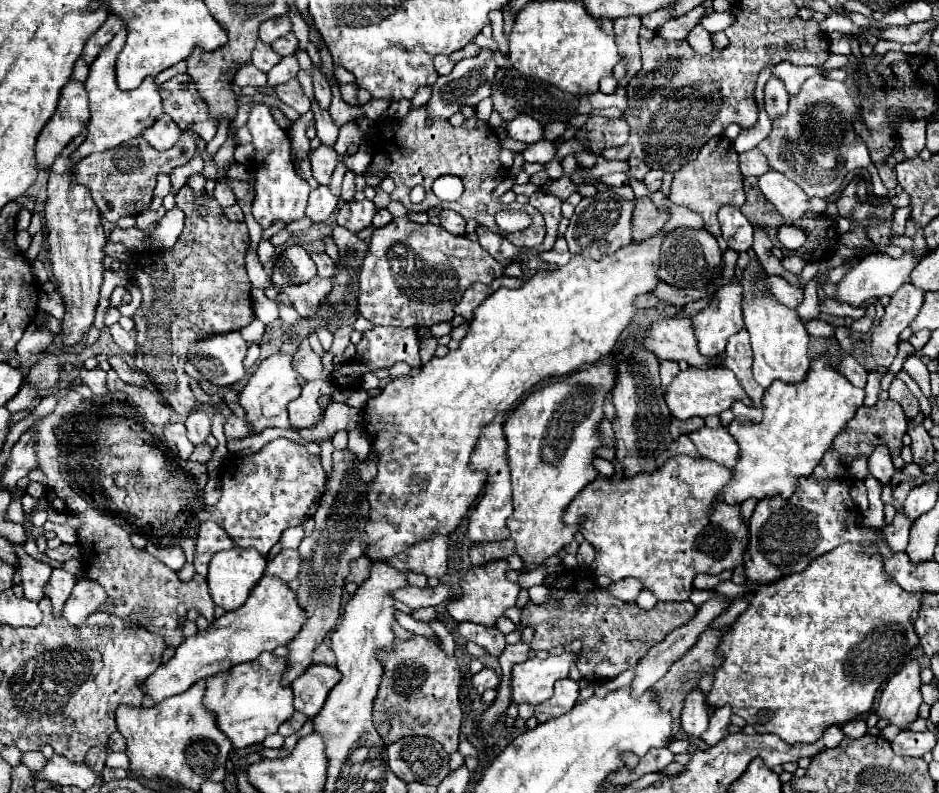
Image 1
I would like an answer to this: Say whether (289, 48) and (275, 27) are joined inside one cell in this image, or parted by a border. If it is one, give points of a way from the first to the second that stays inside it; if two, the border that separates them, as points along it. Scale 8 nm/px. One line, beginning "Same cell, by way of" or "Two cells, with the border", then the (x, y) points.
Two cells, with the border (271, 45), (272, 42), (274, 42), (274, 40), (287, 36), (289, 33), (293, 33)

